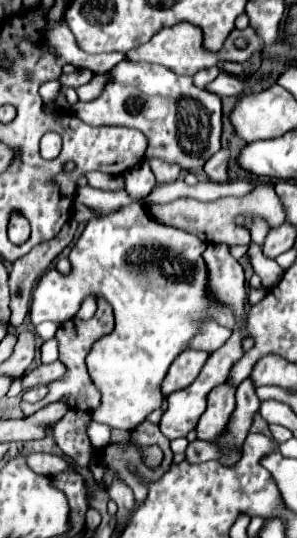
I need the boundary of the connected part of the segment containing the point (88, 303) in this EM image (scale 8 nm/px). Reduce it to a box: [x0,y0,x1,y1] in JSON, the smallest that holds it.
[77,297,97,321]

